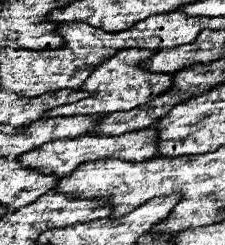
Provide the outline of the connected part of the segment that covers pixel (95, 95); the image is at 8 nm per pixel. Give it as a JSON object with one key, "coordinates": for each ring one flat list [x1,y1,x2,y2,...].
{"coordinates":[[129,48,123,52,115,52,115,56,109,56,107,60,103,60,103,64,95,66,95,72,91,72,91,76,87,78,87,84,83,84,83,90,89,92,89,98,83,98,75,104,65,104,59,108,53,108,51,112,47,112,47,116,43,118,55,118,55,116,103,116,109,112,119,112,119,110,129,110,129,108,137,108,139,104,149,102,151,98,163,94,169,86,171,86,171,74,157,74,157,72,149,72,143,68,143,62,151,56,151,50,141,50,141,48]]}

